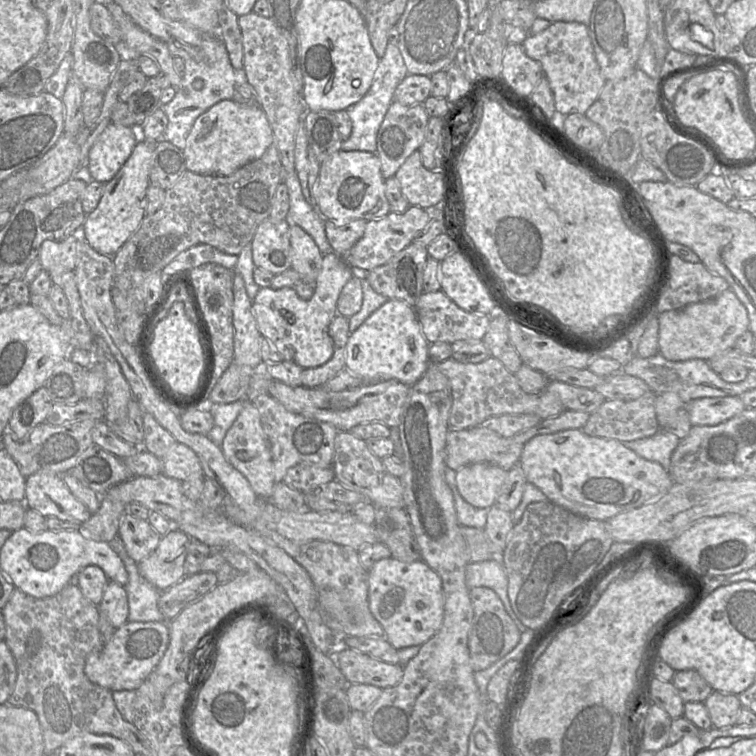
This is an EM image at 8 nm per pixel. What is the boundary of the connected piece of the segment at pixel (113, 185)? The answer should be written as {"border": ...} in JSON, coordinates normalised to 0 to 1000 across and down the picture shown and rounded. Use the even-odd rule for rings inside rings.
{"border":[[[184,187],[156,229],[139,242],[128,274],[114,284],[108,299],[112,320],[134,336],[149,339],[171,316],[193,284],[192,262],[202,217],[204,189]]]}

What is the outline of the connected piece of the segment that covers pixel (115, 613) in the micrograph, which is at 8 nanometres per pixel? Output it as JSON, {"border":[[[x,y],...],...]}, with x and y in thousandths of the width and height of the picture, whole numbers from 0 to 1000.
{"border":[[[146,769],[128,803],[135,816],[139,816],[152,832],[165,825],[169,821],[169,792],[165,775]]]}

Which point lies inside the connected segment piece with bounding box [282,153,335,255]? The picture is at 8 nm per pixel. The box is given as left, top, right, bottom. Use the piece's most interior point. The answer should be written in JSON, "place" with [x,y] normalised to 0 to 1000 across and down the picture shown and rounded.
{"place":[403,283]}

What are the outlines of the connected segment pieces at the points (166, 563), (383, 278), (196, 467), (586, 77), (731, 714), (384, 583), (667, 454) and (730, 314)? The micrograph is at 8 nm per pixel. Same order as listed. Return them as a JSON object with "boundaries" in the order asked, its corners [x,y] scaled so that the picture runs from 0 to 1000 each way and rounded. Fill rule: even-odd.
{"boundaries":[[[[230,698],[214,709],[208,725],[181,745],[184,758],[212,783],[245,763],[243,745],[251,712]]],[[[545,320],[511,349],[489,357],[484,370],[511,394],[546,402],[562,388],[560,360],[567,340],[563,327]]],[[[233,586],[214,606],[214,626],[241,638],[269,630],[263,604],[241,586]]],[[[730,29],[721,40],[701,45],[689,60],[698,75],[714,83],[731,123],[734,146],[746,153],[774,151],[802,110],[776,34],[765,29]]],[[[942,914],[930,930],[943,963],[963,963],[974,959],[981,935],[975,919]]],[[[520,737],[500,741],[487,753],[488,806],[505,827],[511,845],[525,860],[558,854],[583,831],[589,790],[582,762],[558,741],[533,743]]],[[[873,569],[866,575],[823,586],[844,603],[868,611],[884,622],[888,603],[899,582],[894,575]]],[[[966,382],[943,396],[873,414],[870,423],[872,467],[888,478],[938,478],[947,470],[968,462],[974,450],[991,435],[988,409]]]]}

